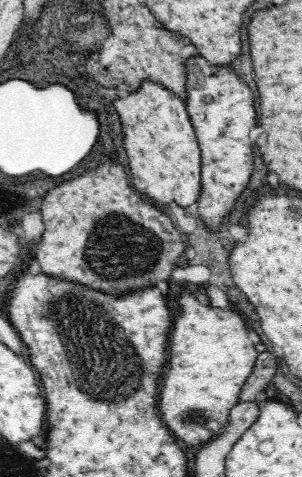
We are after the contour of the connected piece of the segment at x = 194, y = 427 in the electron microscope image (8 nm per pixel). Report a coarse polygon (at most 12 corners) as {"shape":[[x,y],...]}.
{"shape":[[176,294],[160,418],[196,446],[261,356],[238,310]]}

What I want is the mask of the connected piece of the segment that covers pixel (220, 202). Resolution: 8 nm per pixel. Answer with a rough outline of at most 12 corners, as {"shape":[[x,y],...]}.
{"shape":[[183,60],[215,231],[252,166],[254,96],[228,64]]}

